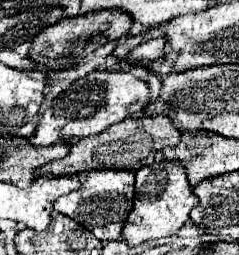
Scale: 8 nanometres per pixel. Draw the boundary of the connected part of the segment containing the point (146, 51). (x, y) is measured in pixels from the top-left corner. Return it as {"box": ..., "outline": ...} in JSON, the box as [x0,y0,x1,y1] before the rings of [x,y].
{"box":[129,39,165,65],"outline":[[[155,39],[155,41],[147,41],[147,43],[143,43],[141,47],[133,49],[129,65],[135,65],[137,59],[157,59],[157,57],[163,57],[163,43],[165,43],[165,41]]]}

